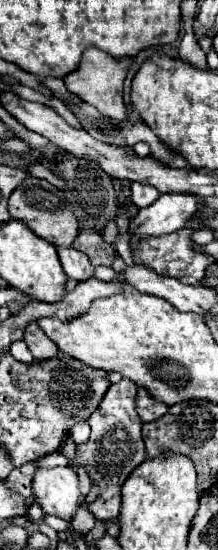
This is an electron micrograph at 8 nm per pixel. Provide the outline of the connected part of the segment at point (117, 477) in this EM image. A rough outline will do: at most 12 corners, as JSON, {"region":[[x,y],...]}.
{"region":[[119,380],[75,446],[97,486],[87,510],[115,520],[121,486],[145,460],[137,386]]}

